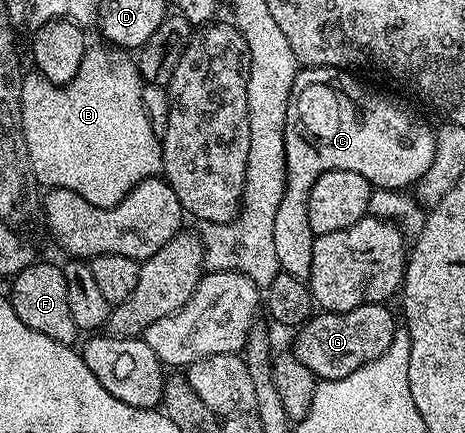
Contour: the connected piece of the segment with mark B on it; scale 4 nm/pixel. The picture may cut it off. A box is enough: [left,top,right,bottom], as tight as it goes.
[22,47,163,207]

